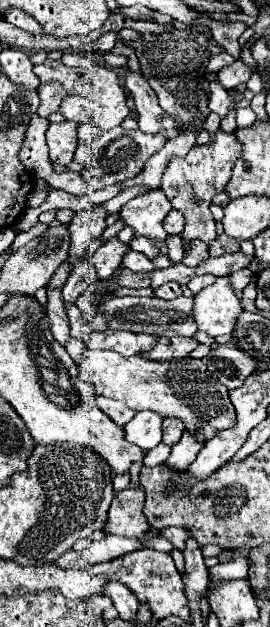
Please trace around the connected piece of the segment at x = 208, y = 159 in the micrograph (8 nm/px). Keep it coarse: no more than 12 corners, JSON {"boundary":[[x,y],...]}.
{"boundary":[[218,128],[168,160],[162,190],[186,218],[186,246],[216,238],[208,206],[242,146]]}

